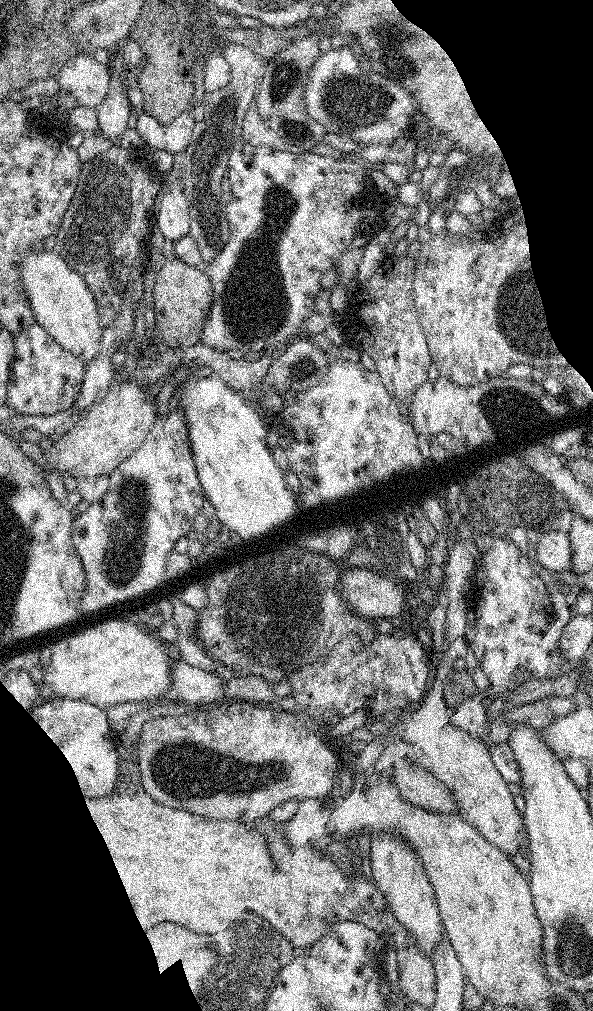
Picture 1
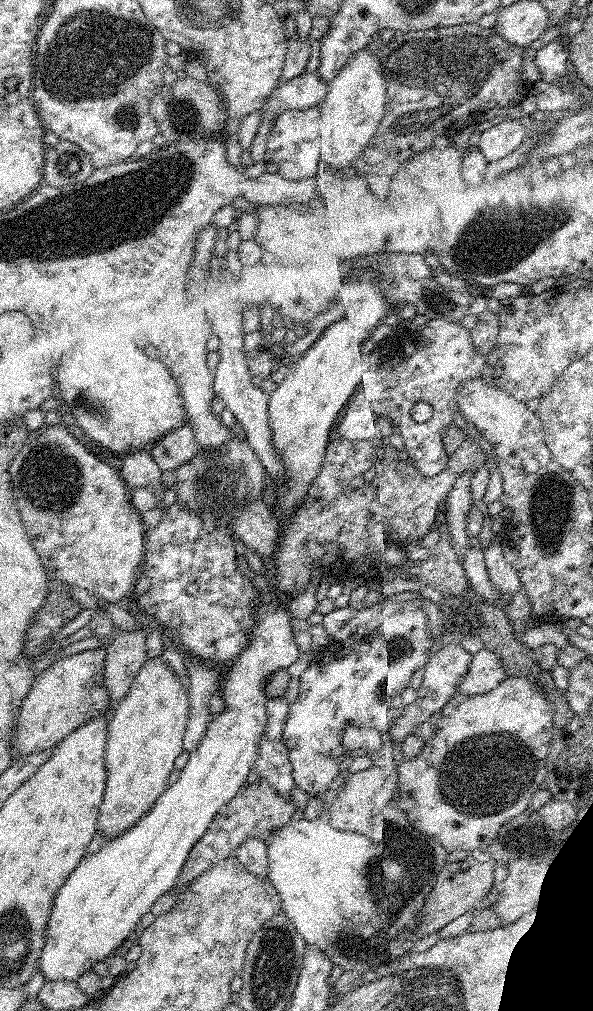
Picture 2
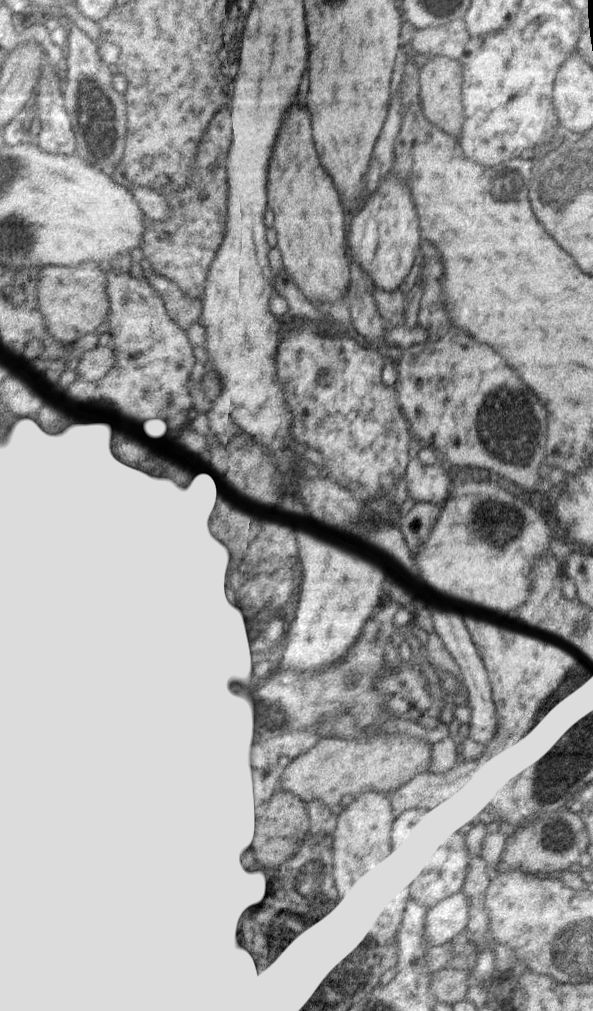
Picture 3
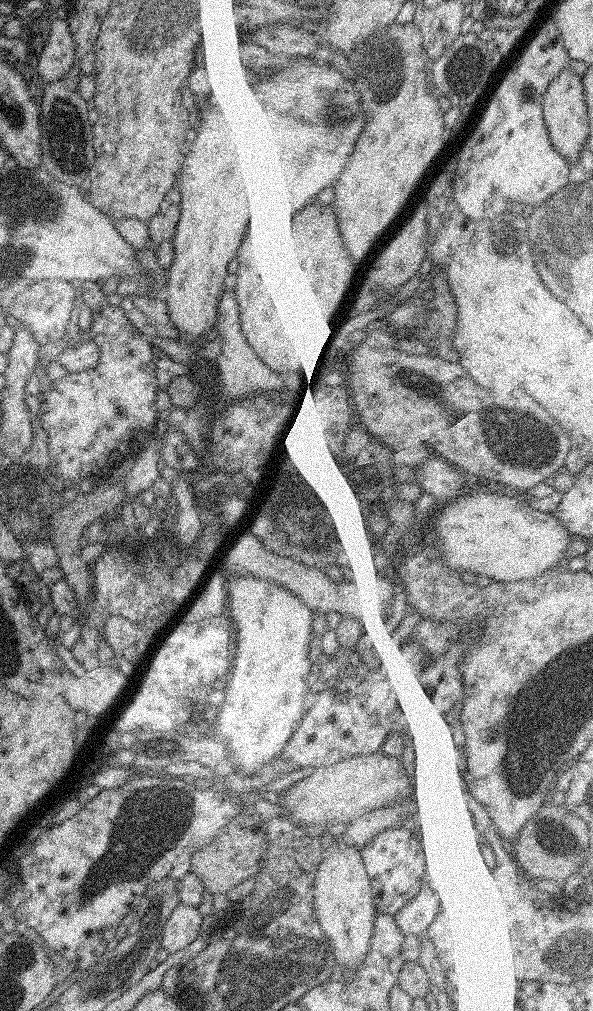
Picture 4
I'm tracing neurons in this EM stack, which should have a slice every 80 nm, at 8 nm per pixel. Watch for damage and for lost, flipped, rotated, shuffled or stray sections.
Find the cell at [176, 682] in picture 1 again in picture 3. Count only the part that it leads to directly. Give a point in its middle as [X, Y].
[433, 483]

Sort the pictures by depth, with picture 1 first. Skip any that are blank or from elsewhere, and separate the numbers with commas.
1, 4, 2, 3

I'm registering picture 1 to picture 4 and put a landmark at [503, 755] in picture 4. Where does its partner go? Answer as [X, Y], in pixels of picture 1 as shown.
[18, 501]

